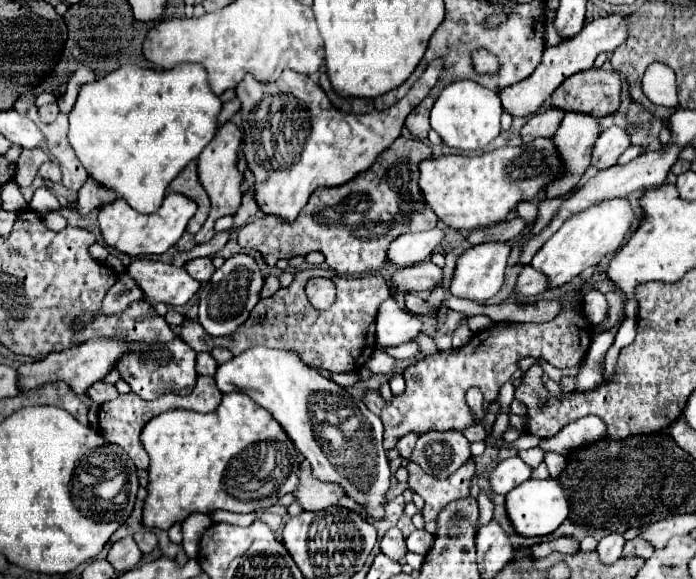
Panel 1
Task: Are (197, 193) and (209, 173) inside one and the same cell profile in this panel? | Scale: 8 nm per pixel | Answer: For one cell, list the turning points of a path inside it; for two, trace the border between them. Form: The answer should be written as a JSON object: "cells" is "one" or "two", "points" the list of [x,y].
{"cells":"two","points":[[194,234],[198,233],[204,226],[211,209],[210,198],[200,183],[197,160]]}

